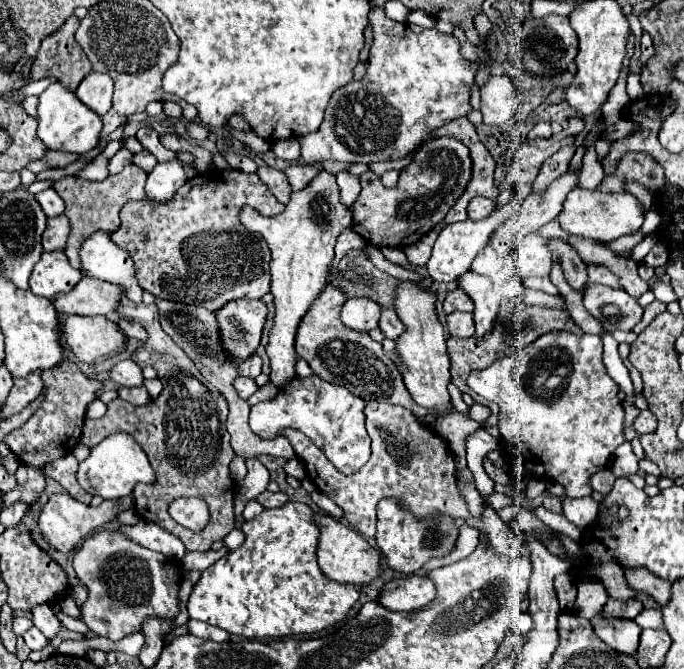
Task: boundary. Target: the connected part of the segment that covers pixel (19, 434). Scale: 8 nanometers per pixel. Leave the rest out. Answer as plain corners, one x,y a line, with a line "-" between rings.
64,360
58,368
44,370
42,380
44,380
46,400
30,416
30,420
26,424
22,424
14,432
10,432
4,440
22,462
32,464
36,468
44,468
48,462
72,452
72,448
78,444
80,434
82,434
86,408
98,396
98,390
102,388
102,382
98,382
94,378
90,380
88,376
84,376
80,372
80,368
70,360

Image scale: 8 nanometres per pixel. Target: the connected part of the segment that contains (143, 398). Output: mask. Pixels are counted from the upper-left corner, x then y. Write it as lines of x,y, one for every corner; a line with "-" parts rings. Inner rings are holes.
134,386
134,388
120,388
118,390
120,398
126,400
126,402
132,402
136,406
142,406
142,404
148,404
150,402
150,394
144,386

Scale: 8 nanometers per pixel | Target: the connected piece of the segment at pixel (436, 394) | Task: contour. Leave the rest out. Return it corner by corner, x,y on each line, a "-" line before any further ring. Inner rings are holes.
404,280
394,290
394,310
406,330
396,338
394,352
402,360
402,366
398,368
402,372
404,384
412,396
412,400
432,410
436,416
446,416
452,410
450,394
448,394
448,382
450,382
450,356
446,352
446,336
444,326
438,320
436,314
436,292
428,288
420,288
412,280

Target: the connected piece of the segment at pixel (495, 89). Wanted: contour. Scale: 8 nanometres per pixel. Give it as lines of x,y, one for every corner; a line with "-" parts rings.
508,74
490,76
490,80
480,88
480,110
484,124
498,126
510,120
516,112
516,88

